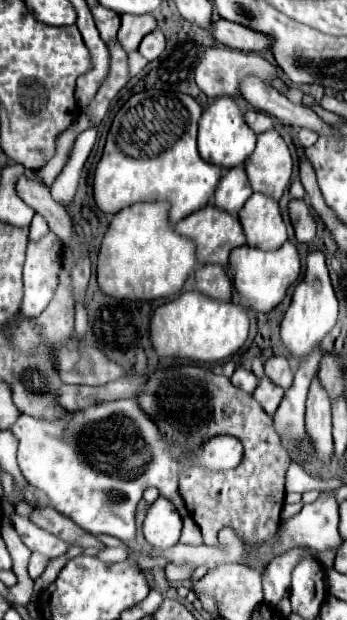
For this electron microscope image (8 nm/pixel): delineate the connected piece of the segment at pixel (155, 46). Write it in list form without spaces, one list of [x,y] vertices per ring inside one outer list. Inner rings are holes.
[[[152,30],[150,34],[144,36],[144,40],[140,42],[140,54],[146,58],[146,60],[156,60],[166,48],[166,38],[160,30]]]

